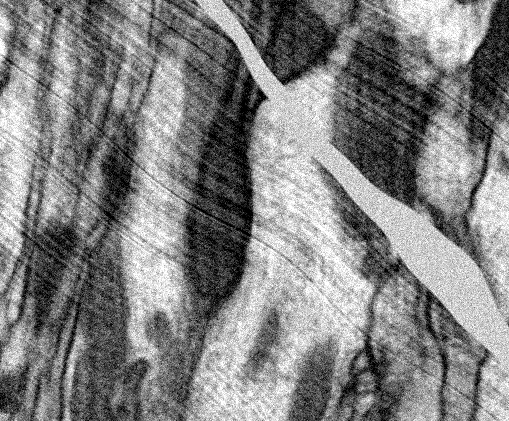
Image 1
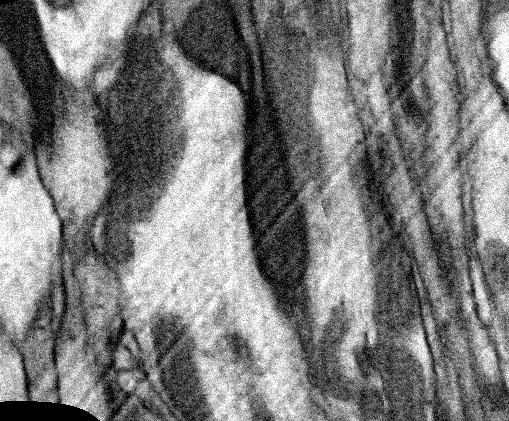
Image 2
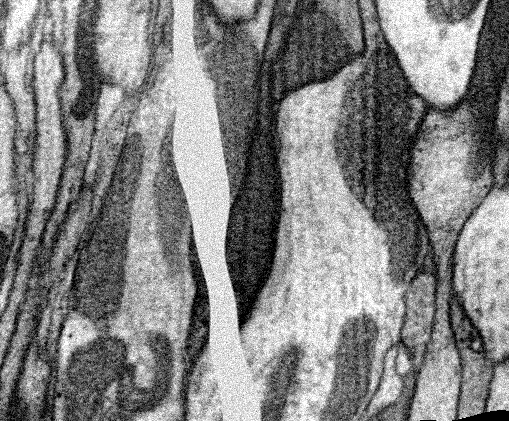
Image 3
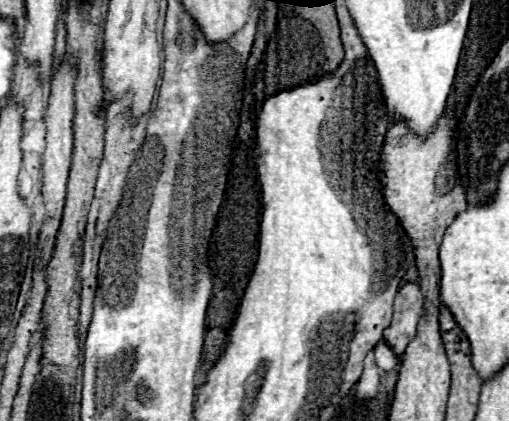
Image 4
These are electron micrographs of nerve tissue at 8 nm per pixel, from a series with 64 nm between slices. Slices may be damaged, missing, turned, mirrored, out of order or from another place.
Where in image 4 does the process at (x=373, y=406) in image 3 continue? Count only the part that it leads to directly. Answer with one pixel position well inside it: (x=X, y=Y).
(x=368, y=386)

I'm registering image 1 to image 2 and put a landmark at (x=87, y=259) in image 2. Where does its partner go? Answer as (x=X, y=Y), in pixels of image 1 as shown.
(x=403, y=280)

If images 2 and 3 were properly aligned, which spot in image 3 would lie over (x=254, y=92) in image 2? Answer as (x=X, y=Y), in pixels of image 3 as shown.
(x=269, y=100)

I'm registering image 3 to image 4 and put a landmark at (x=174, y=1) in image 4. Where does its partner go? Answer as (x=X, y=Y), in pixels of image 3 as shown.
(x=164, y=2)

